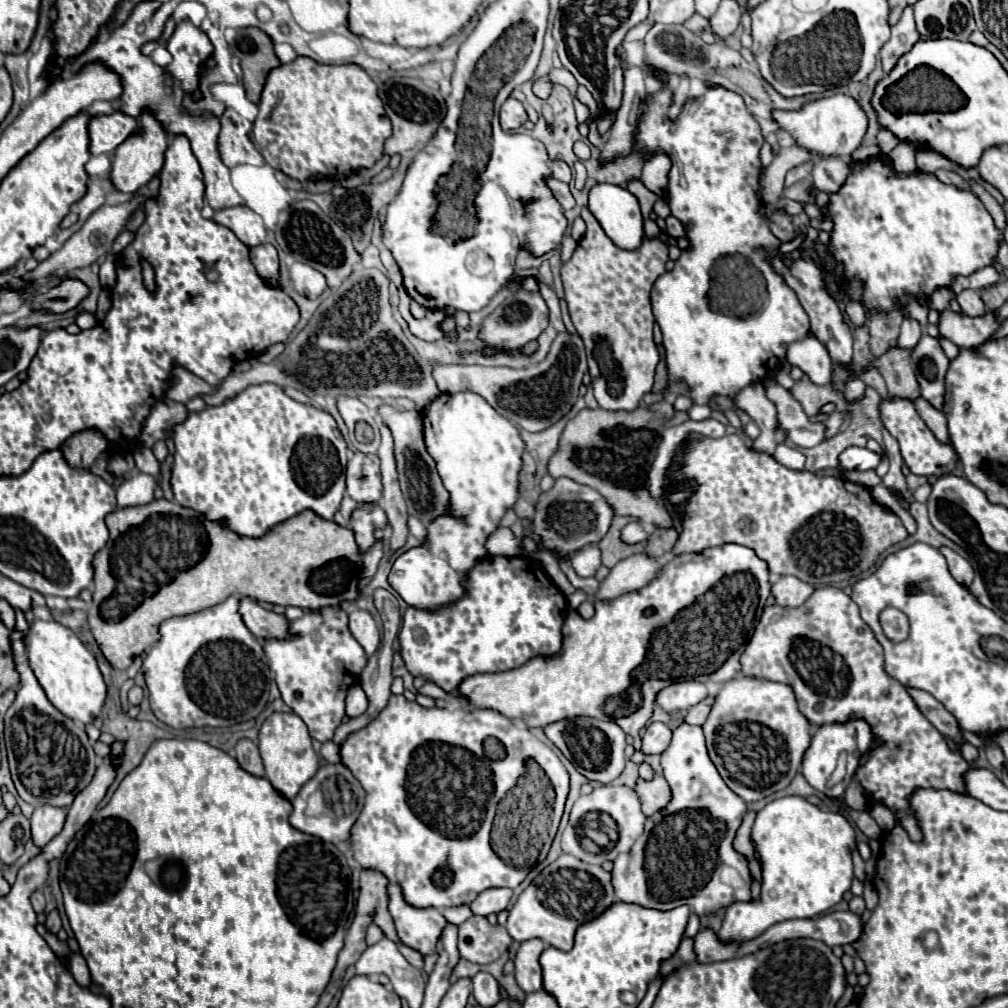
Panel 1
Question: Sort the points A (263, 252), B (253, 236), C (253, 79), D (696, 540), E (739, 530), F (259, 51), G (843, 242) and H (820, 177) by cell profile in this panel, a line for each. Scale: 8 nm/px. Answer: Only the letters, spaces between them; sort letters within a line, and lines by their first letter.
A
B
C F
D E
G
H

